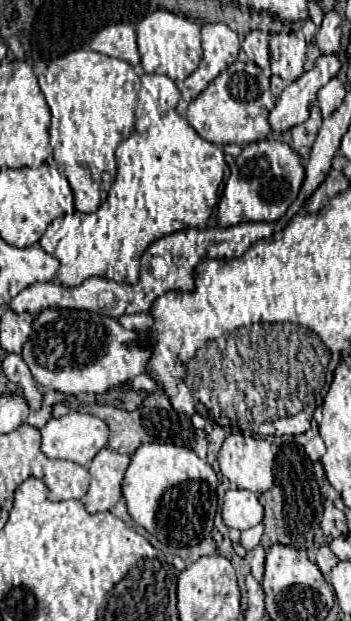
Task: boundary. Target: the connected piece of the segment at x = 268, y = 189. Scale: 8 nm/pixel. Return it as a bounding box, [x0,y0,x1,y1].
[218,138,306,226]

